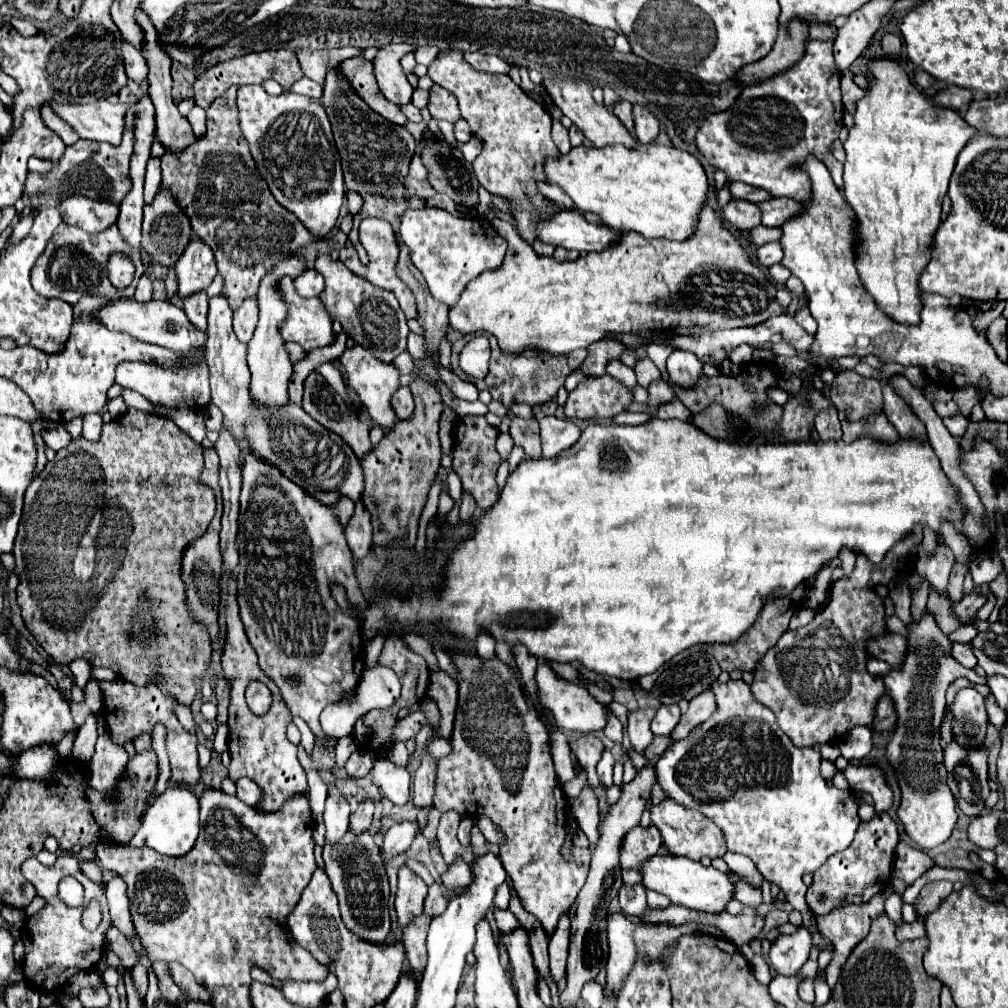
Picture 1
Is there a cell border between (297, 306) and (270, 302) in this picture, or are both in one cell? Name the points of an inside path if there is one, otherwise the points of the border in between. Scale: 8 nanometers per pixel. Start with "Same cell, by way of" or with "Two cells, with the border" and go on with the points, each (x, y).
Two cells, with the border (280, 332), (280, 324), (283, 323), (287, 316), (287, 306), (284, 304), (282, 297), (277, 293), (276, 286), (279, 284), (280, 278), (284, 277)

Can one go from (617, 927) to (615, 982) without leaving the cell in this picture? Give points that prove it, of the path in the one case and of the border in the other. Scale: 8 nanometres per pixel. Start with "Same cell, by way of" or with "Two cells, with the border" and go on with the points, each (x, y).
Same cell, by way of (622, 955)

